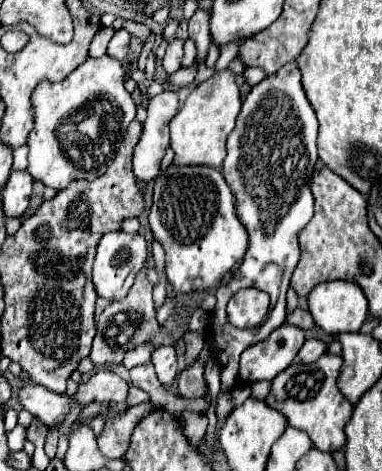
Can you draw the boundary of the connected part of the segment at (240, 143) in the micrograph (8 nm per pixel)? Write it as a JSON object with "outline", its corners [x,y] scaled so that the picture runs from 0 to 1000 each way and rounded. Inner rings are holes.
{"outline":[[[764,130],[764,134],[743,138],[728,155],[717,155],[717,163],[696,163],[670,185],[660,185],[644,214],[634,219],[634,236],[618,253],[618,270],[597,291],[597,329],[581,346],[581,372],[586,372],[592,389],[602,393],[607,414],[618,423],[618,456],[649,490],[649,533],[644,533],[623,575],[613,575],[607,592],[592,605],[576,605],[565,614],[571,639],[565,639],[565,652],[545,665],[545,699],[555,711],[550,720],[565,728],[560,758],[576,771],[576,809],[581,809],[581,826],[576,826],[571,856],[565,856],[565,885],[576,894],[586,894],[613,868],[607,826],[618,817],[623,771],[628,771],[634,745],[675,724],[691,724],[717,699],[728,699],[749,682],[749,618],[759,605],[759,584],[785,550],[780,495],[817,465],[822,423],[817,423],[817,406],[812,406],[812,384],[817,384],[822,350],[832,342],[827,287],[832,287],[827,240],[796,202],[796,189],[785,176],[785,151],[780,151],[775,134]],[[639,609],[670,609],[675,618],[696,618],[707,626],[707,665],[665,699],[623,699],[613,690],[602,690],[602,682],[592,673],[592,648],[597,648],[602,631]]]}

